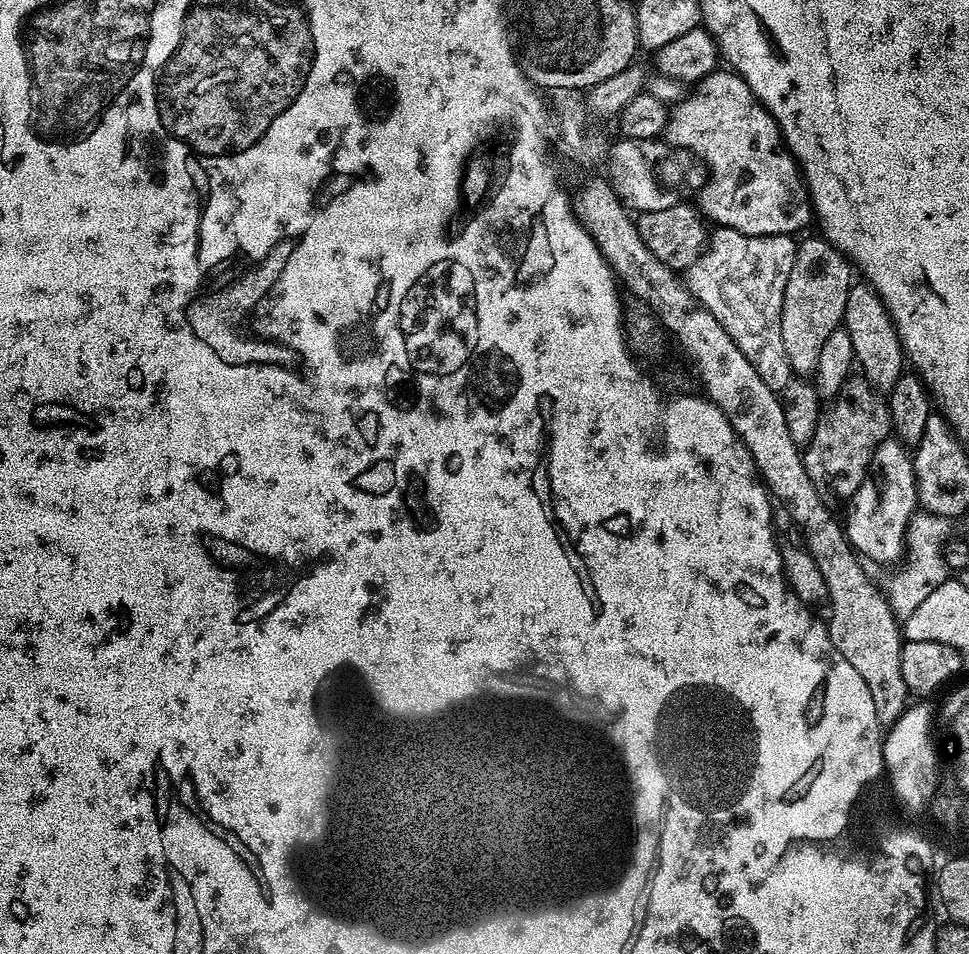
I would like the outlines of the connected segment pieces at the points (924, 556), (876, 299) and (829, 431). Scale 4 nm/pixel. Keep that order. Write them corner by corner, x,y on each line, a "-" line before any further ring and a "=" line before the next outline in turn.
923,510
917,511
908,524
903,563
895,569
897,572
893,574
888,588
886,584
892,613
898,618
907,618
914,614
914,610
918,610
918,606
922,606
922,602
926,602
926,598
930,598
930,594
934,594
934,590
938,590
938,586
942,586
949,579
950,569
944,561
944,543
950,538
948,524
945,517
=
853,283
846,302
843,327
847,329
853,343
855,363
864,367
864,376
869,380
867,383
881,393
891,393
892,388
899,383
900,377
906,372
904,347
900,345
896,323
892,320
887,305
880,301
879,293
867,283
=
864,388
838,401
829,410
828,417
824,416
819,421
811,445
815,479
836,496
852,496
863,486
864,479
869,479
876,447
893,435
892,416
888,413
887,403
875,391

